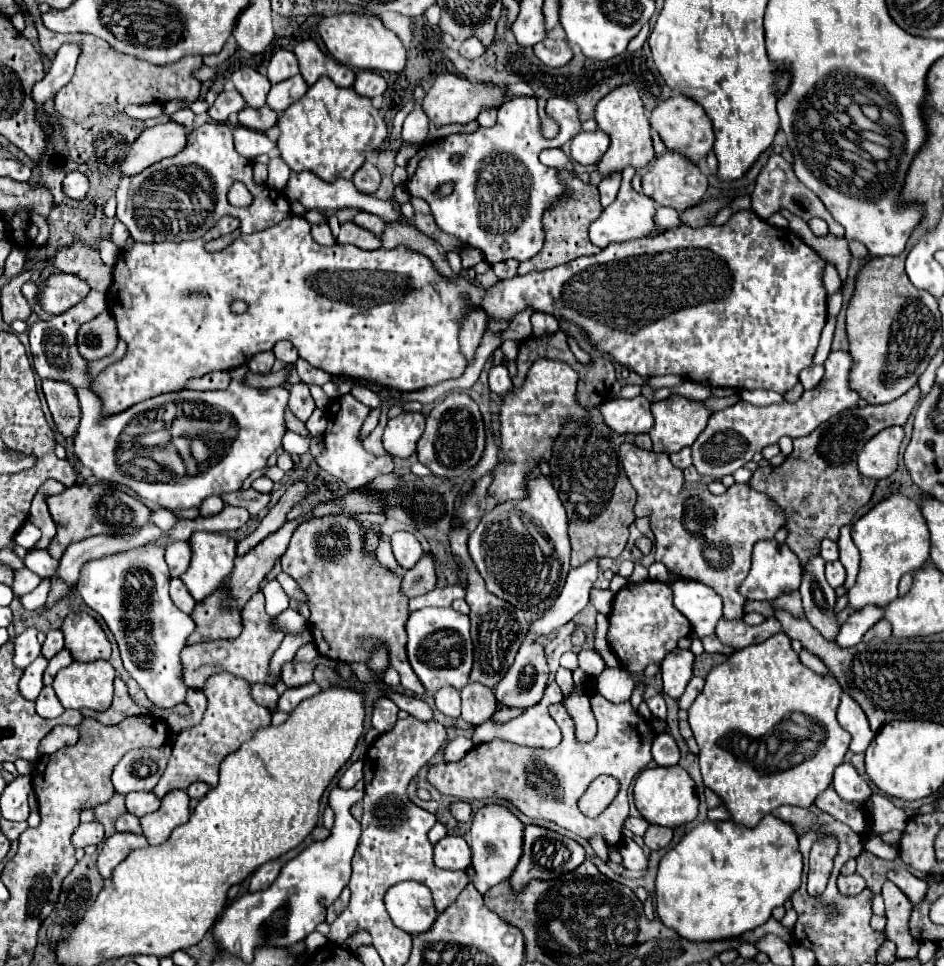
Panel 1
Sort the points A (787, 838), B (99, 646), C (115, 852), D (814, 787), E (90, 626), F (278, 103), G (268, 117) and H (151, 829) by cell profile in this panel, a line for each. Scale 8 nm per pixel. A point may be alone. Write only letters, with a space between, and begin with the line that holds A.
A
B E
C
D
F
G
H

